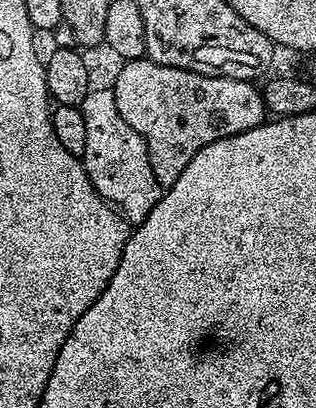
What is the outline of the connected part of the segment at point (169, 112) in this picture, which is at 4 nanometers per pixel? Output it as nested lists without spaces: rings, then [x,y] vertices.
[[[146,57],[126,60],[113,90],[118,113],[121,113],[126,124],[144,139],[153,176],[163,189],[171,187],[173,181],[181,177],[185,165],[189,165],[189,161],[193,161],[193,157],[197,157],[197,153],[205,149],[205,145],[213,145],[213,141],[221,141],[237,133],[245,133],[264,123],[269,115],[266,105],[263,104],[263,92],[254,82],[173,69]]]

